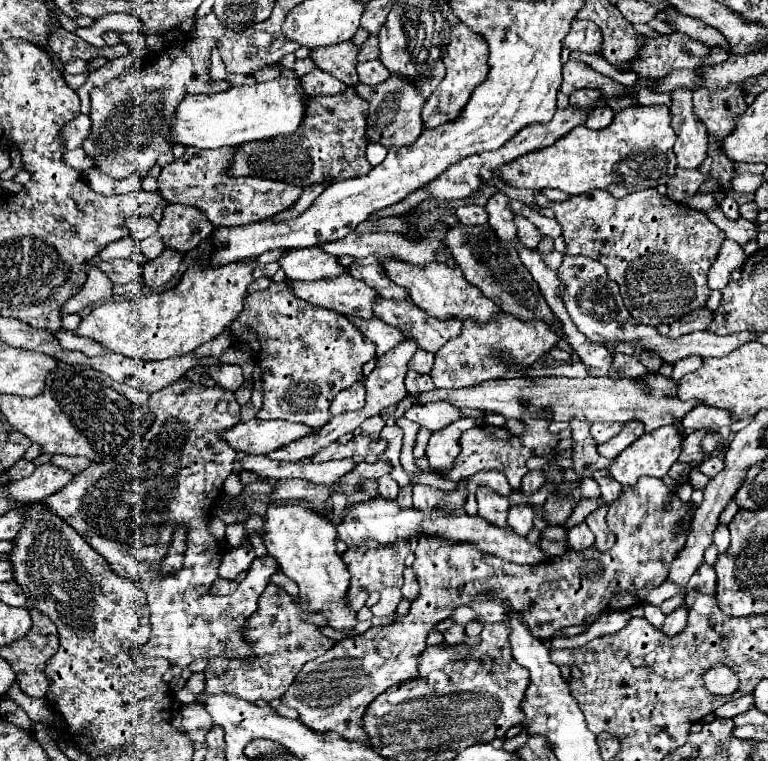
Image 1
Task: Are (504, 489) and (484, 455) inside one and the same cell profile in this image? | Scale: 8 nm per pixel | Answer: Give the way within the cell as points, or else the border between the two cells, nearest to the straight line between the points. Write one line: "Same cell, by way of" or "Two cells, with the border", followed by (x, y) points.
Two cells, with the border (462, 482), (466, 477), (475, 475), (480, 471), (496, 470), (504, 473), (506, 479), (508, 480), (508, 483), (510, 484), (510, 487), (513, 490)

